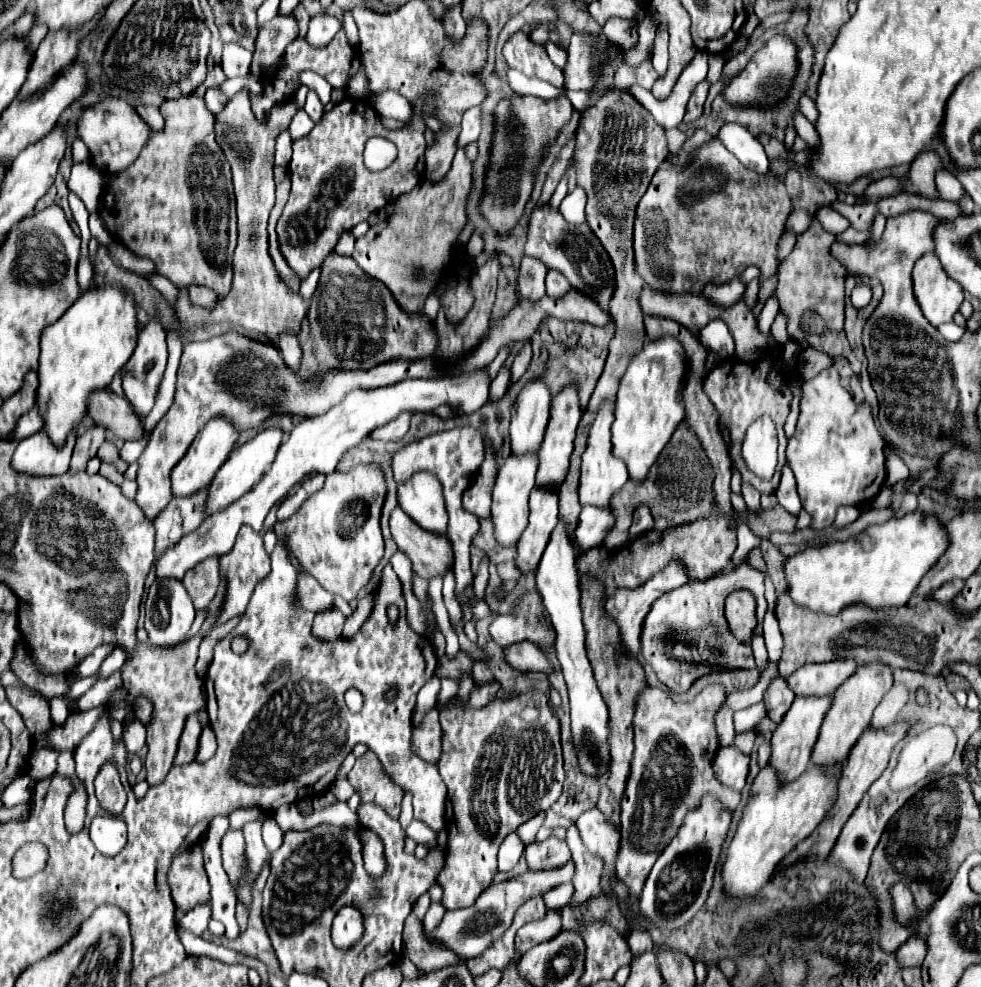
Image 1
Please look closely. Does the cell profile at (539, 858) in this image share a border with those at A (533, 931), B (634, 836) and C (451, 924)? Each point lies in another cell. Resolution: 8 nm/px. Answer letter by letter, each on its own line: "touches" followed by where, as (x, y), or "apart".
A: apart
B: apart
C: touches (549, 869)

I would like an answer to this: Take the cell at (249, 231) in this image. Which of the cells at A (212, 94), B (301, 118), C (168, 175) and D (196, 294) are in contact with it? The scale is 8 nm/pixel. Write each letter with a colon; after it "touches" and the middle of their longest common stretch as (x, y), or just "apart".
A: touches (223, 106)
B: touches (291, 118)
C: touches (235, 204)
D: touches (196, 303)

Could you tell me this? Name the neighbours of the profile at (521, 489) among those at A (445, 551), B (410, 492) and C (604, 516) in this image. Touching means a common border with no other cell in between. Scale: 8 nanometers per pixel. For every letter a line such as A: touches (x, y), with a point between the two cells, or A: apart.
A: apart
B: apart
C: apart

